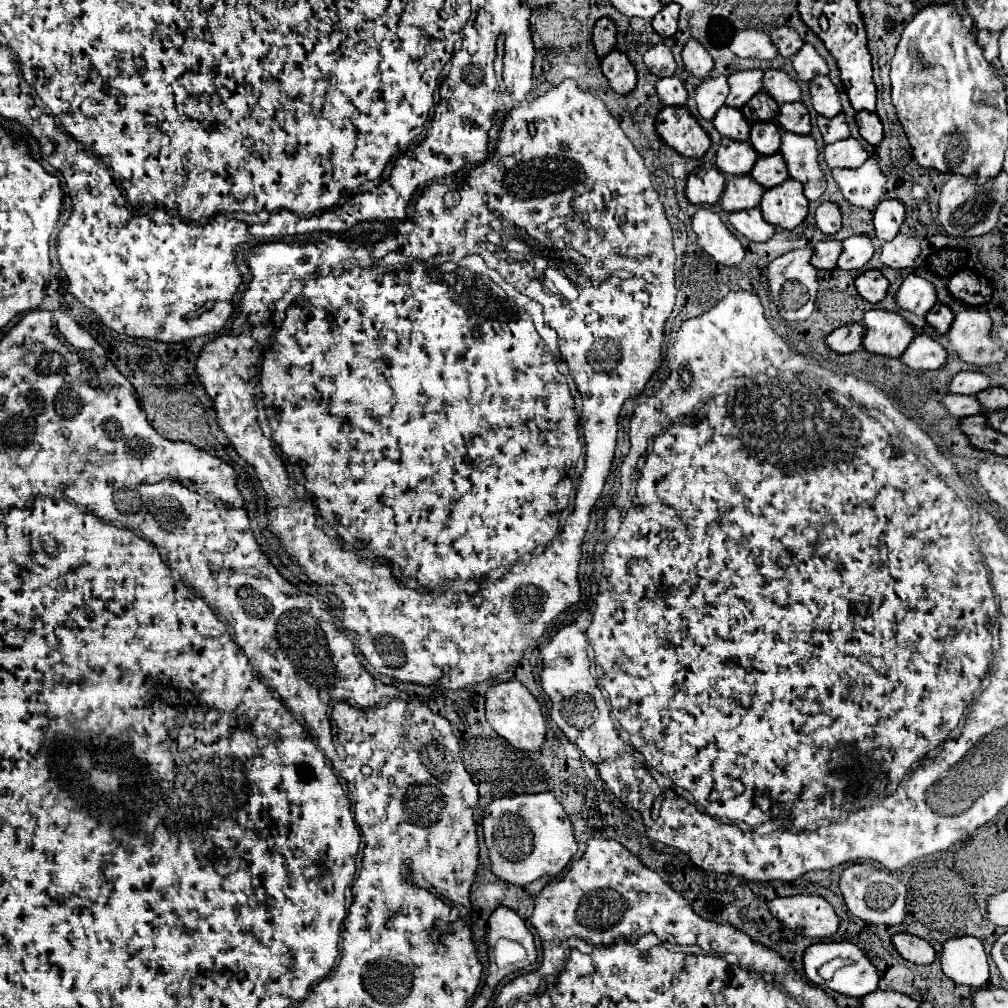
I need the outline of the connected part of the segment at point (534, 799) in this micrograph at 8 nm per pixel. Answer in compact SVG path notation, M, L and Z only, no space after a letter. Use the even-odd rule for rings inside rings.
M551 792L493 800L485 808L483 834L493 874L515 886L527 886L541 876L557 876L577 852L573 826Z

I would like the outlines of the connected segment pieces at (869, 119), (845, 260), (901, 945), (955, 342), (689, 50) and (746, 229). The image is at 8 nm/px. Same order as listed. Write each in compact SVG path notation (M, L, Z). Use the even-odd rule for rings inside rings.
M857 112L855 122L857 122L857 126L859 126L859 134L861 134L871 146L877 146L877 144L883 140L883 126L881 126L881 120L879 120L877 114Z
M853 236L843 240L843 250L837 258L839 270L859 270L873 256L873 244L867 236Z
M899 932L891 936L891 944L901 954L901 958L913 962L913 964L931 964L935 960L935 950L931 944L919 936Z
M963 310L955 314L945 336L959 360L973 366L989 366L1005 360L1005 352L991 340L989 330L991 318L987 312Z
M689 40L681 52L685 70L689 74L693 74L695 78L707 78L709 72L713 70L713 60L709 56L709 52L697 44L697 40Z
M759 208L731 212L729 222L737 232L741 232L745 238L749 238L753 242L767 242L775 234L775 228L763 220Z

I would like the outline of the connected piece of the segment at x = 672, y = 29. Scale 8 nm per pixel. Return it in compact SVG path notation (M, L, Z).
M667 4L661 8L661 12L657 12L657 16L651 20L653 30L661 36L661 38L669 38L677 32L677 18L679 18L679 6L677 4Z

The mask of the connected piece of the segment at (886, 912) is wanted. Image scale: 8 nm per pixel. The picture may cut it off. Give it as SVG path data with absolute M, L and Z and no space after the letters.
M861 862L845 868L839 878L839 890L849 912L865 922L897 926L905 918L905 886L899 880L895 880L887 870L879 870L873 864Z

